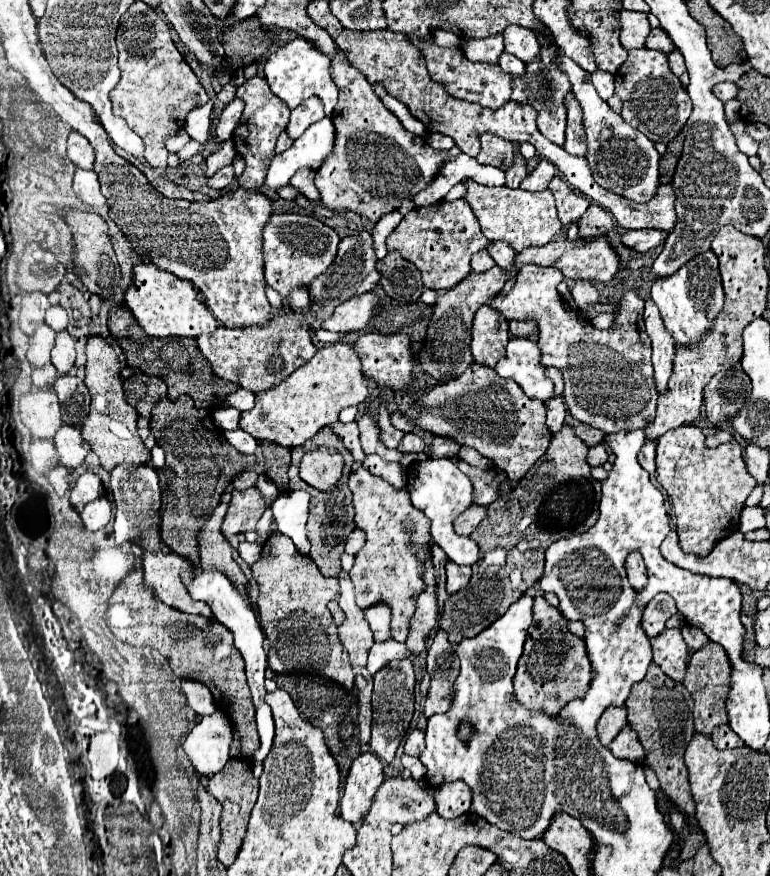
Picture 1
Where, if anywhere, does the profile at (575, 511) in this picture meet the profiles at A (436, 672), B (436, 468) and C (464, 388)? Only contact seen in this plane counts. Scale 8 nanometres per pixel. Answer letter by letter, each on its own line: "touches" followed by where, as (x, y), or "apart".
A: touches (447, 635)
B: touches (478, 549)
C: touches (539, 458)

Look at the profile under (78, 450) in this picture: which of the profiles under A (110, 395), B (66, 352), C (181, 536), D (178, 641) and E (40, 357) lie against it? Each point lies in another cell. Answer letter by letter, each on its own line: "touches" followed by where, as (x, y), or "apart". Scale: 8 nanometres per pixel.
A: touches (85, 439)
B: apart
C: apart
D: apart
E: apart

